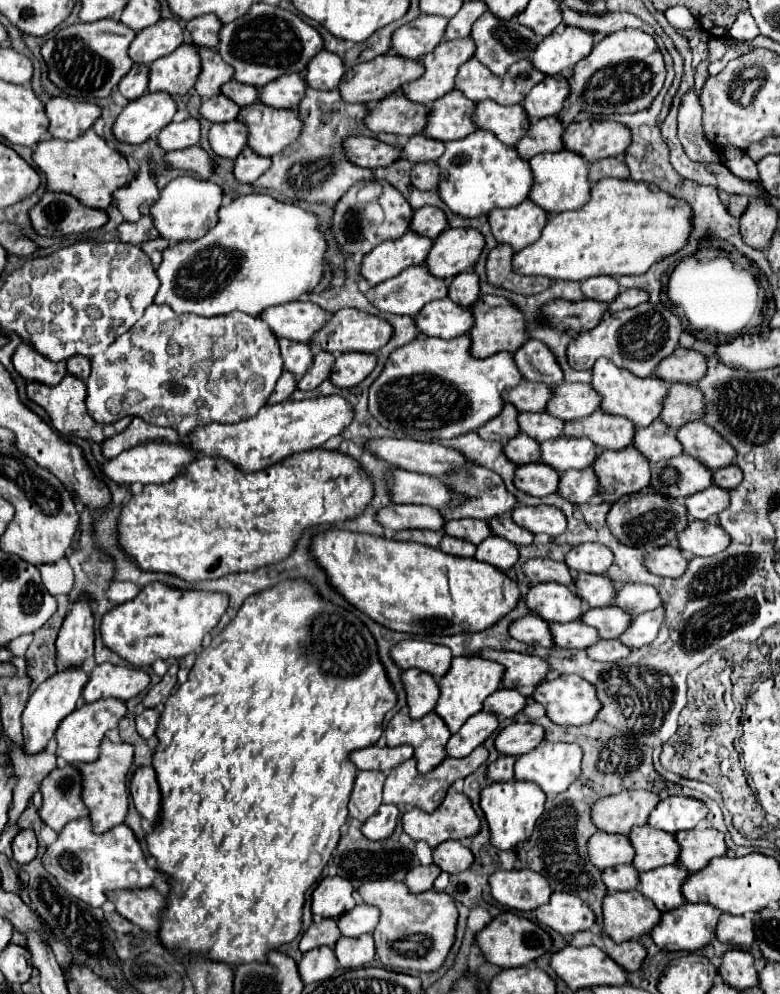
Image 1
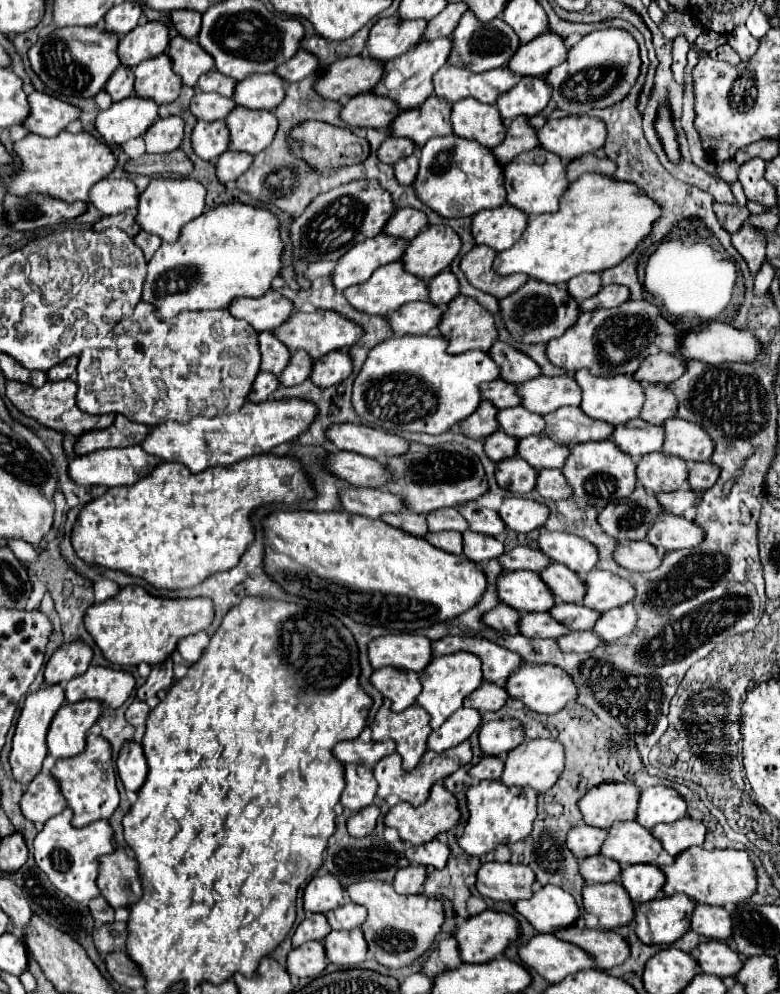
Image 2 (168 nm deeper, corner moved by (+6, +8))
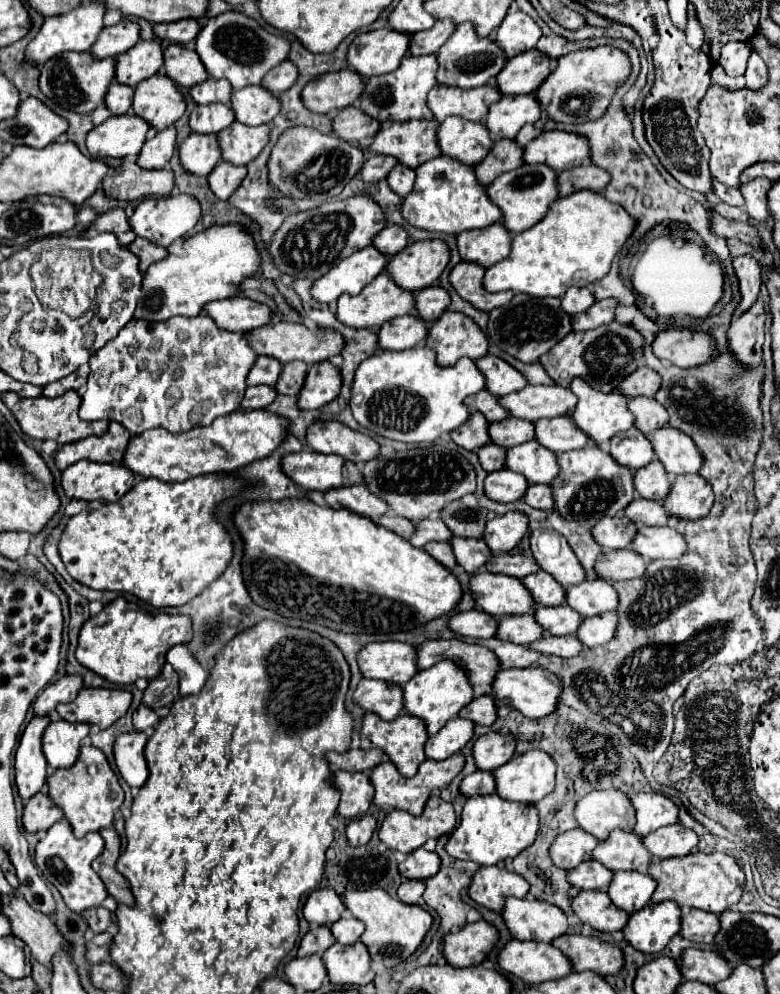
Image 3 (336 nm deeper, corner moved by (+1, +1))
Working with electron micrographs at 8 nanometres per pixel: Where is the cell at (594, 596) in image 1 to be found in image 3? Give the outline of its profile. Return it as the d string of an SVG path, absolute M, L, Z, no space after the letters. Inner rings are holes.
M539 570L535 574L525 576L521 582L523 582L523 586L527 586L527 590L535 598L537 606L559 606L559 604L563 604L565 588L559 586L559 582L555 582L555 578L551 578L551 574Z

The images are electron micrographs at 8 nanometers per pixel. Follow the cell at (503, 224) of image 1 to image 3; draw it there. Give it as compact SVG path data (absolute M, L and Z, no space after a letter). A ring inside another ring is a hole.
M501 222L483 230L465 230L457 236L457 248L463 262L477 262L479 266L489 268L509 256L511 234Z

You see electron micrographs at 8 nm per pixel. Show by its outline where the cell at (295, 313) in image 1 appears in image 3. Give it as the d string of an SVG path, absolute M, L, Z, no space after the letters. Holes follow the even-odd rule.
M235 296L235 298L223 298L219 302L209 302L203 308L213 322L229 332L249 332L253 328L265 326L271 320L271 310L265 304L259 304L255 300Z

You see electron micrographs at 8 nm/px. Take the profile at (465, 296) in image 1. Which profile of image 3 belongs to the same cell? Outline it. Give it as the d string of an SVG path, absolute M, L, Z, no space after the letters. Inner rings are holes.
M429 286L415 294L417 316L427 324L433 324L445 312L447 306L449 306L449 294L441 286Z

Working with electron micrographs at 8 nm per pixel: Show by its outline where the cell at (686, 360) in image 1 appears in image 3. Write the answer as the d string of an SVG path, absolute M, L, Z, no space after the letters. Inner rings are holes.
M639 368L635 370L635 374L629 374L621 384L619 384L619 392L633 398L633 396L653 396L659 390L661 384L661 376L657 372L653 372L651 368Z

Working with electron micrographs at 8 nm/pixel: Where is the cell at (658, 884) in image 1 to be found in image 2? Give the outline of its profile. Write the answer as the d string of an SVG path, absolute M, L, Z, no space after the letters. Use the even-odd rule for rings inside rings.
M652 863L630 865L620 875L622 887L628 891L630 899L636 905L642 905L642 903L648 903L648 901L660 897L664 881L666 881L666 877L664 877L662 869Z

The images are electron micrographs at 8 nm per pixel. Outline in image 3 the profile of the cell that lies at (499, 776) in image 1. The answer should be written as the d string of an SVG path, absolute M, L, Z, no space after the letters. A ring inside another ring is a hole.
M481 770L469 774L467 778L463 778L463 782L461 782L461 786L459 786L459 792L461 792L465 798L483 796L483 794L493 794L493 792L495 792L493 774L491 774L491 772L481 772Z

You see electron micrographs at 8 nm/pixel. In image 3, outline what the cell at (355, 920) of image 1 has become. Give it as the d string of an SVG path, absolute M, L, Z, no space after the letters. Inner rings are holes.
M349 914L343 916L341 920L337 920L337 922L331 926L331 932L333 932L335 940L337 940L339 944L343 944L343 946L355 944L355 942L361 938L363 930L365 930L363 922L359 922L357 918L353 918L353 916L349 916Z

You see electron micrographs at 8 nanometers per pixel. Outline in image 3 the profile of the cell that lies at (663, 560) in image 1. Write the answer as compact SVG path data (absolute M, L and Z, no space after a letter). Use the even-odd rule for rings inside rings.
M631 548L625 550L605 550L597 562L595 572L603 580L631 580L645 574L647 560L635 554Z

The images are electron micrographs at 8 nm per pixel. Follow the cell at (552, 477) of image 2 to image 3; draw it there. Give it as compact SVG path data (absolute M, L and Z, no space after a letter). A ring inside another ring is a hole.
M533 484L533 486L529 486L527 492L525 492L525 496L523 496L523 500L531 508L541 508L541 510L553 508L551 488L547 484Z

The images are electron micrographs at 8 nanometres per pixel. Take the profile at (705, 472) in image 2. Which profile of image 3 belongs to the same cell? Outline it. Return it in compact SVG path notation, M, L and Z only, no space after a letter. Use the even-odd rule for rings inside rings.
M681 474L673 480L673 486L663 500L663 508L671 518L699 520L709 514L715 494L711 484L699 474Z

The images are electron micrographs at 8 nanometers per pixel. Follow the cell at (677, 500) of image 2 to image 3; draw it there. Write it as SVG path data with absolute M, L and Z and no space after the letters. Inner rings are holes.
M635 498L627 510L623 510L625 518L629 518L635 524L645 524L645 526L667 526L669 514L665 512L663 504L653 502L653 500L643 500Z

